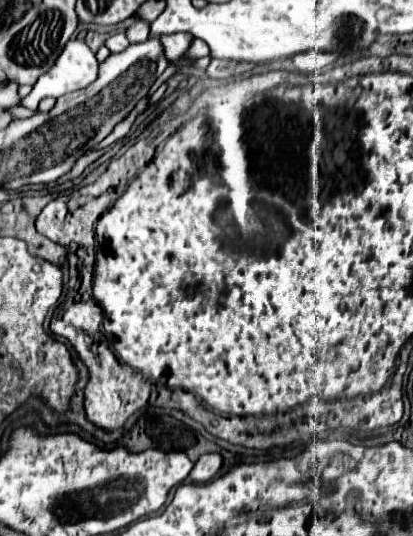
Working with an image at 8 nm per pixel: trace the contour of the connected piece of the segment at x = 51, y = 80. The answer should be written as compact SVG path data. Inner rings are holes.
M79 34L75 40L69 40L69 44L63 48L63 52L57 58L57 62L53 64L53 68L49 72L45 72L43 76L39 76L31 94L21 100L21 106L29 108L29 110L37 110L37 106L43 98L51 96L57 100L69 92L77 92L81 88L87 88L89 84L93 84L93 80L97 80L97 72L99 72L99 62L97 62L95 54L91 52L91 48L85 44L85 36Z

